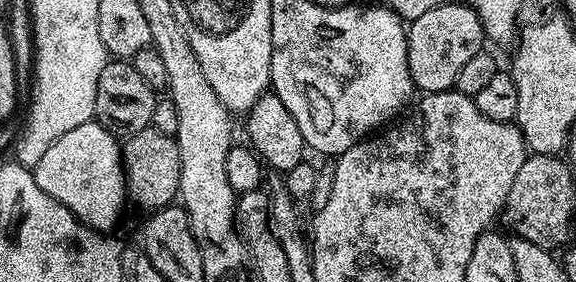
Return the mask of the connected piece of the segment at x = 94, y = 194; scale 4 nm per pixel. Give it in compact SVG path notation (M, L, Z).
M93 120L86 124L78 124L78 128L66 132L66 136L60 137L59 140L54 140L54 144L50 144L48 151L42 155L42 160L38 160L34 173L38 188L42 188L42 192L54 196L58 204L70 208L73 216L94 230L111 231L111 226L119 220L120 213L124 210L124 202L126 206L122 146L117 135L110 133L101 122Z

